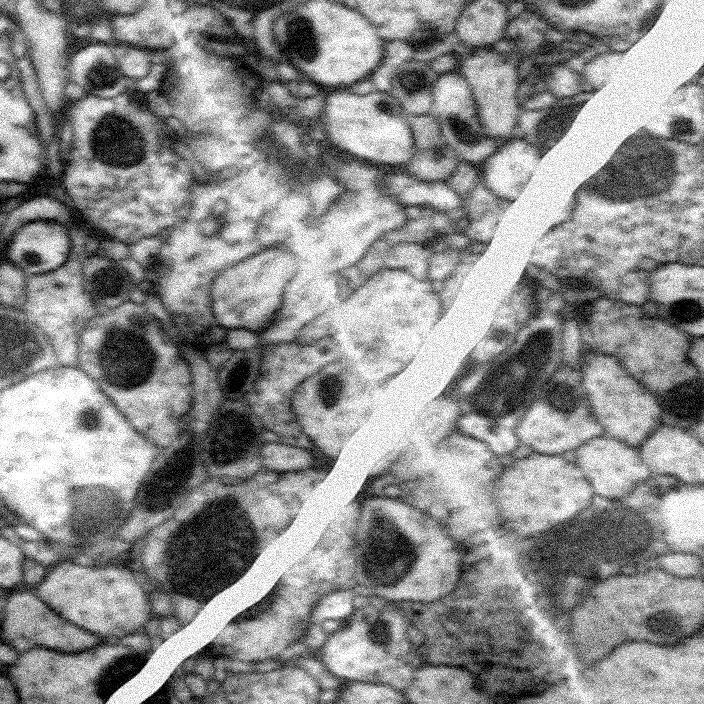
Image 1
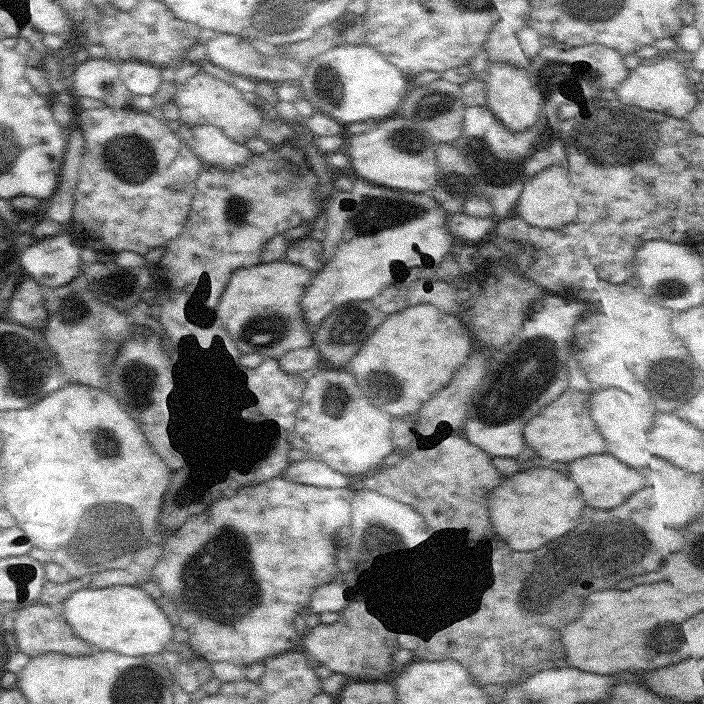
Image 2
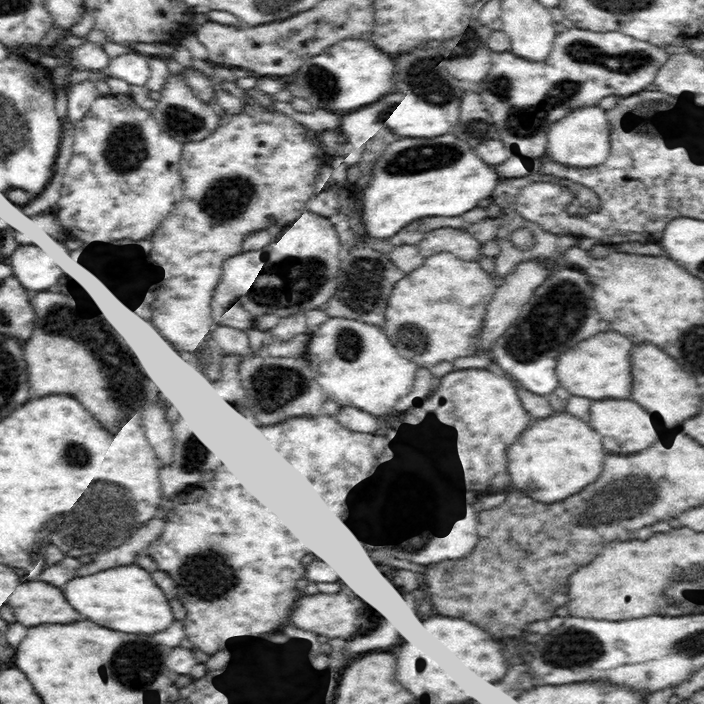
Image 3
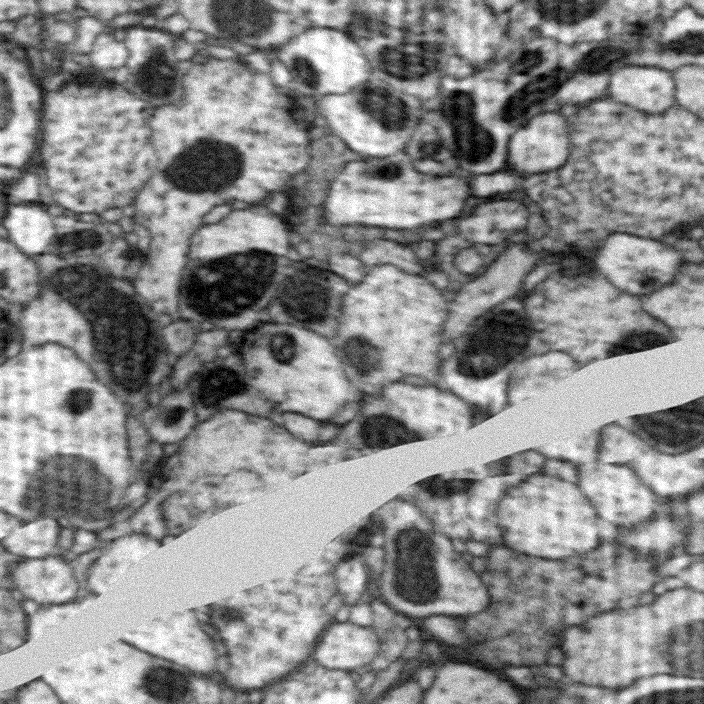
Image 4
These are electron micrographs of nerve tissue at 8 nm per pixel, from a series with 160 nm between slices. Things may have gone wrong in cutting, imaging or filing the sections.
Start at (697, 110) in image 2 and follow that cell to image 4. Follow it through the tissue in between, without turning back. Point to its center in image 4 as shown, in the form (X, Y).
(700, 91)

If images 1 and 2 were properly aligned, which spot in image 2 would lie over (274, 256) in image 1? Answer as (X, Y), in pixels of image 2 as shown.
(279, 270)

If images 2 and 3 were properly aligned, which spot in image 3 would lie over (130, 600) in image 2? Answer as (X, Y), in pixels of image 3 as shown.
(124, 580)

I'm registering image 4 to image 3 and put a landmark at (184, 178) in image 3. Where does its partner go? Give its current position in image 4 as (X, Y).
(162, 149)

